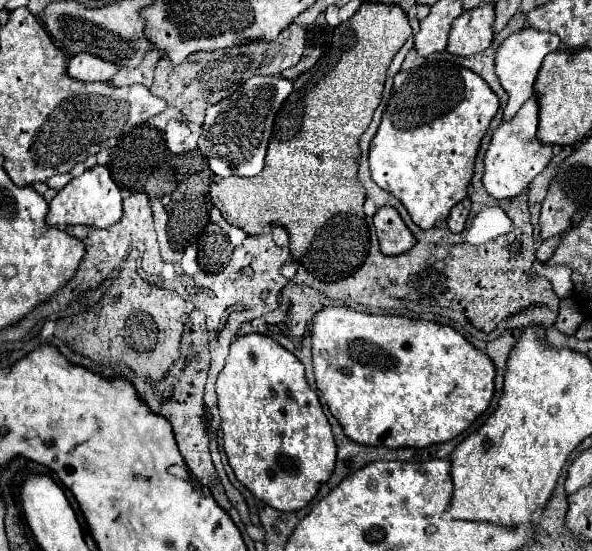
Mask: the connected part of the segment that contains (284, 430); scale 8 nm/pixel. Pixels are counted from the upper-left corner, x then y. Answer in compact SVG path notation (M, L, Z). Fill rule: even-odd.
M239 336L231 344L227 364L221 370L215 388L219 394L219 414L225 440L223 450L237 480L247 486L253 496L257 496L275 510L295 512L305 508L317 494L319 486L329 480L335 468L337 446L331 424L323 414L319 396L305 380L303 364L269 336Z

